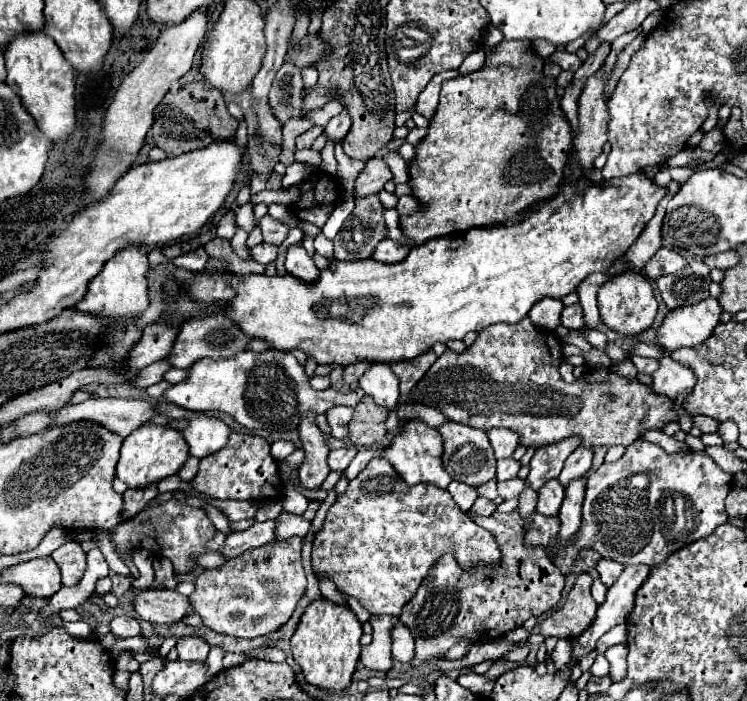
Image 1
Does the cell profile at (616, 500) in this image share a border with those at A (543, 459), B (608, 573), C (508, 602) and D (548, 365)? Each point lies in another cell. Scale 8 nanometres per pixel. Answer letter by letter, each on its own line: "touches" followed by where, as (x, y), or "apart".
A: apart
B: touches (613, 560)
C: touches (558, 568)
D: touches (633, 441)

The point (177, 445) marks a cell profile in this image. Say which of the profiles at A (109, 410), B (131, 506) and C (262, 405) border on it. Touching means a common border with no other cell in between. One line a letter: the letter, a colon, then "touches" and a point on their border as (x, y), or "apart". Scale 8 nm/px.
A: touches (136, 428)
B: touches (143, 487)
C: apart

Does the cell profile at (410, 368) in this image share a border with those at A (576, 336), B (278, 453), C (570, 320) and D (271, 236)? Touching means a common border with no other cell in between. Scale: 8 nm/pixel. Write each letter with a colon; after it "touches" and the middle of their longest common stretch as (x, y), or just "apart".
A: apart
B: apart
C: apart
D: apart

